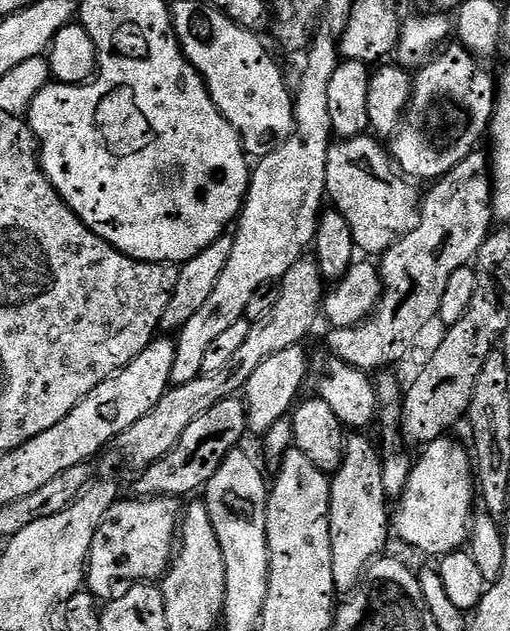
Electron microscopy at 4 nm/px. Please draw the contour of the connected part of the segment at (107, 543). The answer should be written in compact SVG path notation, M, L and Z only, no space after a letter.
M143 497L125 501L118 499L103 515L95 539L91 539L89 563L85 567L85 585L98 602L113 601L124 583L157 583L165 576L175 556L179 522L183 505L175 497Z

